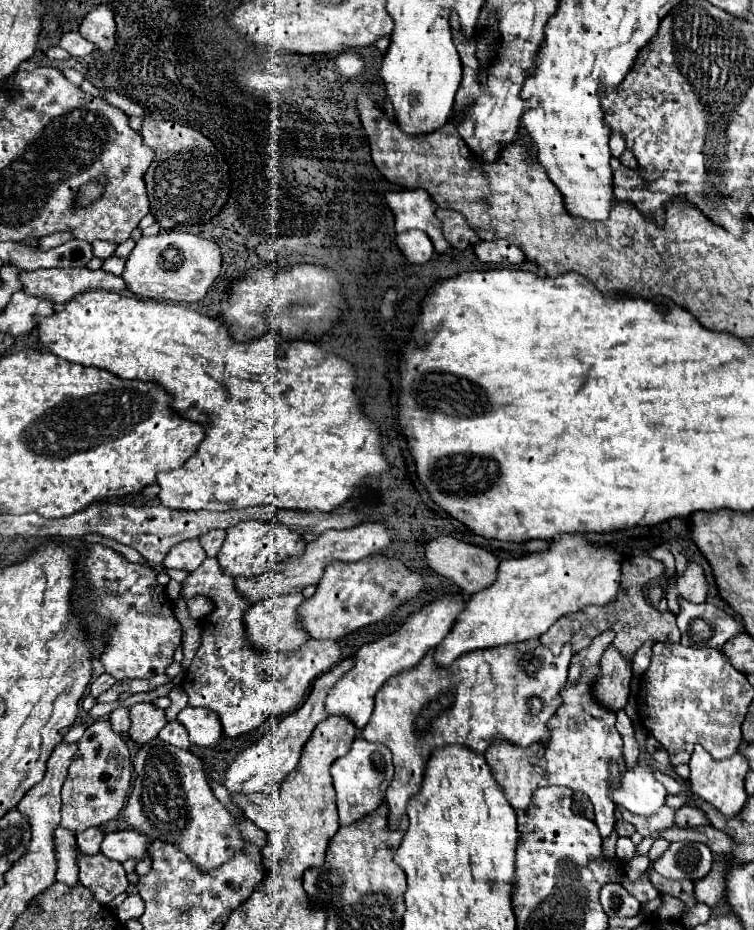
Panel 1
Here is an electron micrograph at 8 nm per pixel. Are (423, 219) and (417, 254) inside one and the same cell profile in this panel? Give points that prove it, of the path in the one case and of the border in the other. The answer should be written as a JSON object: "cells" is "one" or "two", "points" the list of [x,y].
{"cells":"two","points":[[397,233],[403,233],[412,229],[422,230],[431,239],[431,242],[434,246],[434,251]]}

